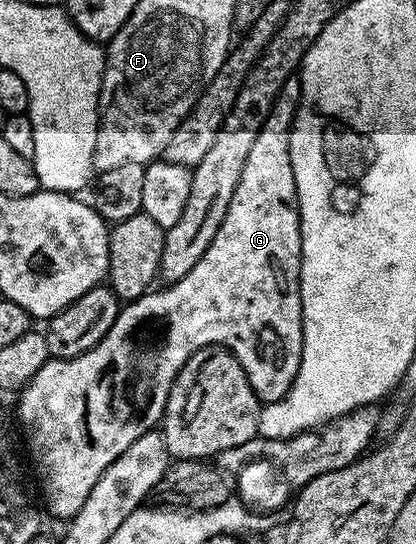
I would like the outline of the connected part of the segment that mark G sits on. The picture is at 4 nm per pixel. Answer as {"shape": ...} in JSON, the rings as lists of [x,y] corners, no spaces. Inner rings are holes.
{"shape":[[[293,77],[286,81],[286,85],[282,85],[282,93],[276,99],[275,105],[272,106],[270,117],[266,117],[266,125],[262,125],[262,133],[258,133],[258,137],[254,137],[254,145],[250,149],[250,154],[246,156],[242,177],[238,181],[238,185],[234,189],[234,197],[230,201],[230,209],[226,209],[226,217],[222,221],[218,233],[214,233],[214,241],[210,241],[210,249],[206,249],[206,253],[202,253],[202,261],[198,261],[198,265],[194,265],[194,269],[190,269],[190,273],[186,273],[186,277],[182,277],[177,283],[161,286],[161,291],[149,290],[148,294],[142,298],[125,302],[121,306],[114,325],[110,325],[110,333],[106,333],[106,337],[102,337],[102,341],[98,341],[98,345],[94,345],[94,349],[73,359],[49,358],[48,363],[42,365],[42,369],[38,369],[38,373],[34,373],[34,377],[25,385],[23,391],[19,392],[20,423],[28,430],[28,447],[32,450],[33,457],[40,462],[40,475],[44,478],[45,487],[44,499],[48,502],[49,509],[58,518],[64,519],[63,521],[71,520],[72,516],[78,513],[78,509],[82,509],[82,505],[86,505],[86,497],[90,497],[90,489],[94,489],[94,485],[98,485],[98,477],[102,477],[102,473],[106,473],[106,469],[113,461],[122,453],[126,453],[126,449],[130,449],[130,445],[134,445],[134,441],[138,441],[138,437],[153,430],[163,420],[166,401],[172,388],[174,368],[181,367],[189,357],[198,353],[198,349],[214,346],[226,348],[242,365],[242,369],[250,381],[250,389],[254,389],[261,404],[276,403],[279,399],[284,399],[290,385],[294,385],[294,377],[298,373],[302,361],[302,345],[304,344],[304,322],[302,321],[302,301],[300,300],[300,254],[302,253],[300,206],[296,200],[294,169],[290,165],[290,133],[299,107],[300,80]]]}

